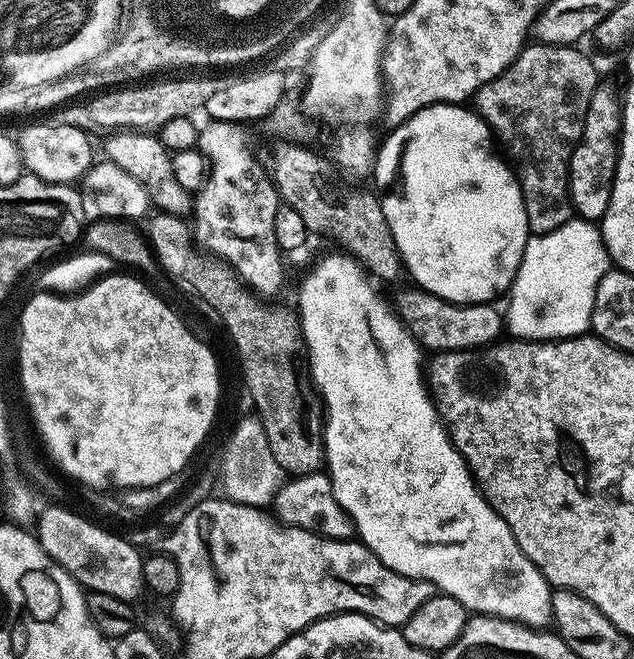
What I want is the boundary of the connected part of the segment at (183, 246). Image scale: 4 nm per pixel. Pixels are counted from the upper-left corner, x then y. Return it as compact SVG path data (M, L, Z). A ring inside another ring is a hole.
M156 210L143 221L142 232L155 256L155 263L159 271L162 270L172 280L193 288L198 295L204 296L205 305L217 311L216 320L224 323L228 331L231 347L234 349L235 359L240 359L238 372L247 377L249 387L247 395L251 396L255 412L266 430L266 442L270 442L270 451L278 466L289 477L309 476L312 472L321 471L325 463L324 438L322 424L319 419L300 420L304 416L304 395L310 392L310 384L306 379L306 364L302 357L305 355L304 338L300 335L300 321L295 311L287 312L284 308L270 308L261 302L245 285L240 278L223 261L205 254L198 247L193 229L184 216L176 216L172 212Z

